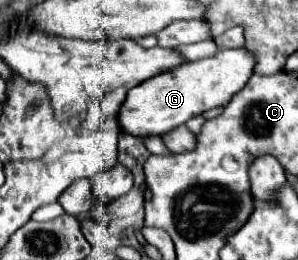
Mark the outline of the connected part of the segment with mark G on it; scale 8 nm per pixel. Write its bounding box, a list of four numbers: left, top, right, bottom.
[117,49,255,137]

